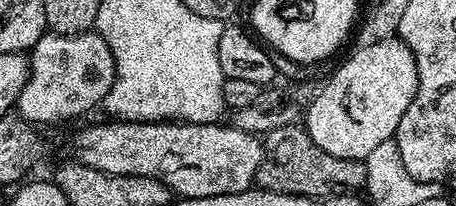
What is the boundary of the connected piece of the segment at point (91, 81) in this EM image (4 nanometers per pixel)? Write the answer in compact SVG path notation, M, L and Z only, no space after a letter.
M93 30L82 35L48 33L28 53L30 76L20 89L17 114L35 125L66 123L101 104L114 84L114 58L108 41Z

